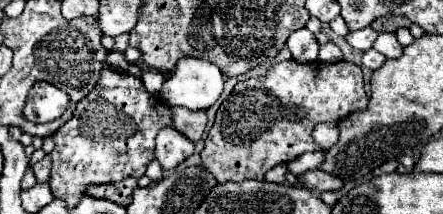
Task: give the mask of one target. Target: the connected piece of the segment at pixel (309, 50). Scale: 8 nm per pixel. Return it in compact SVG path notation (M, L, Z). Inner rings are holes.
M306 27L296 31L294 35L288 37L288 43L286 43L292 51L292 57L298 61L298 63L312 63L318 59L318 51L320 51L320 43L316 41L314 33L308 31Z

